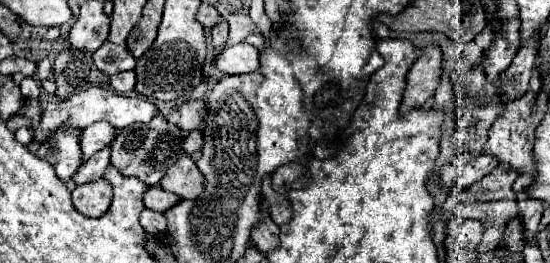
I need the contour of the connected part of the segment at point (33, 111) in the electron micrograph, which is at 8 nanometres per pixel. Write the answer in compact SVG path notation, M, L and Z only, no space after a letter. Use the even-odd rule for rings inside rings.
M27 100L25 106L19 110L19 114L25 114L25 116L29 116L33 120L33 126L39 124L41 112L43 112L43 108L41 108L41 102L39 100Z

